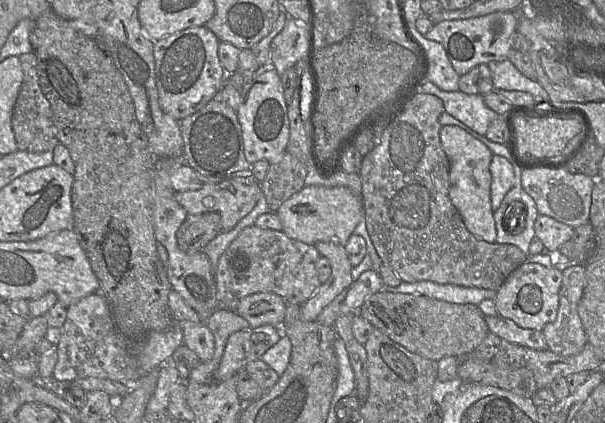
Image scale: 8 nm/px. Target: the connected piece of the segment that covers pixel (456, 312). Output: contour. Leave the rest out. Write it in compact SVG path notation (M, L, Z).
M380 290L368 296L358 314L408 351L436 362L449 356L469 355L489 332L486 316L477 305L458 304L387 290Z

